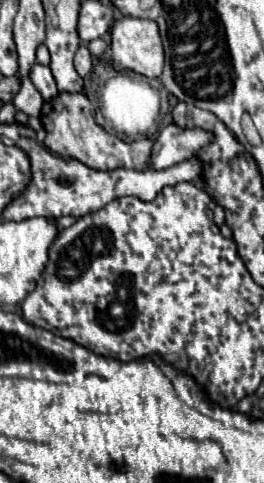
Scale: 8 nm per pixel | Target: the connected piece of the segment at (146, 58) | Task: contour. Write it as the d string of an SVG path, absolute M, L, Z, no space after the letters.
M123 17L117 19L111 27L111 51L113 67L117 71L135 71L145 77L159 77L163 71L163 45L159 37L159 27L151 19Z

